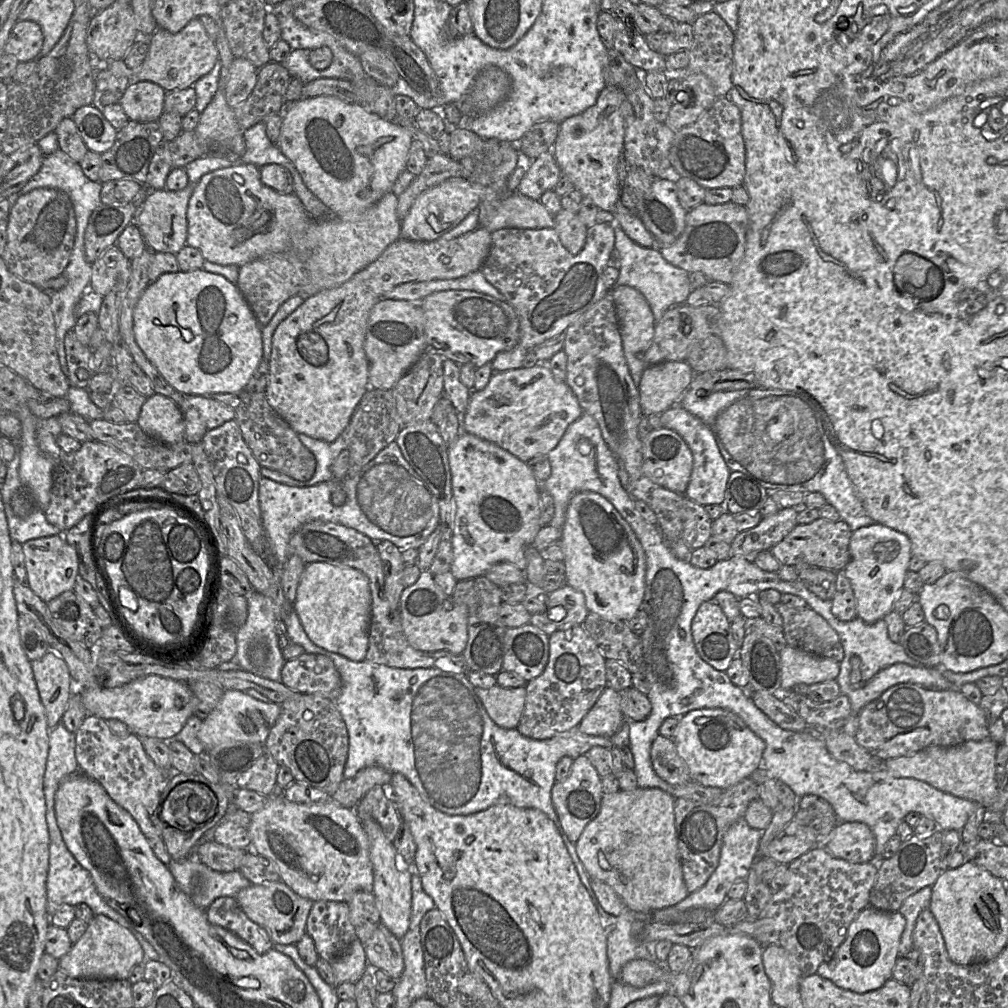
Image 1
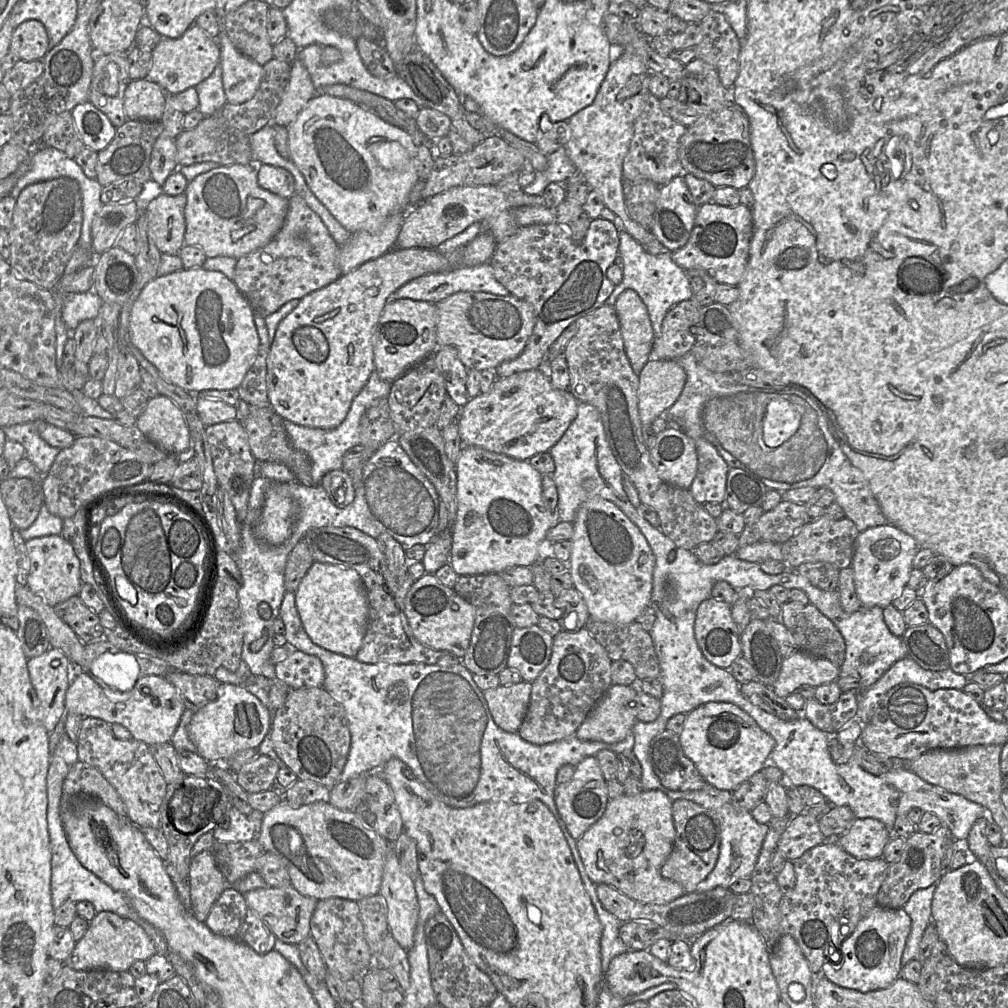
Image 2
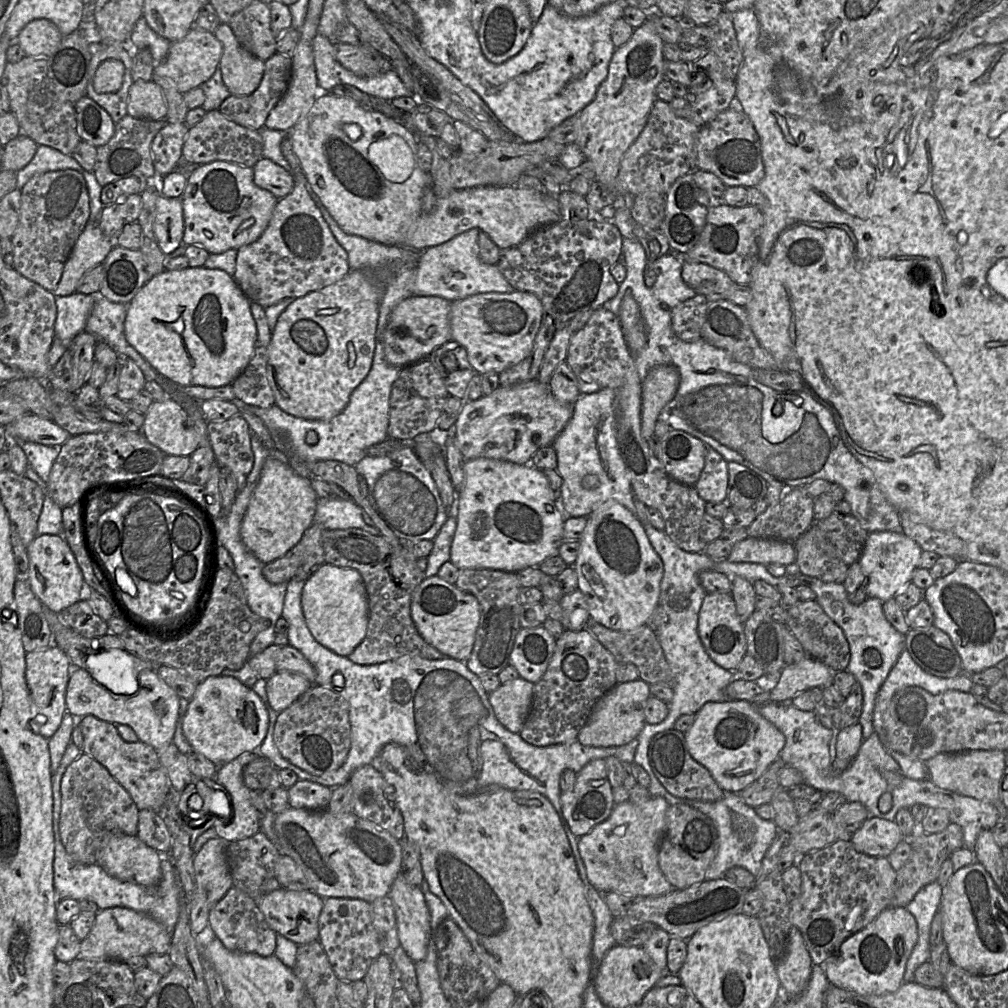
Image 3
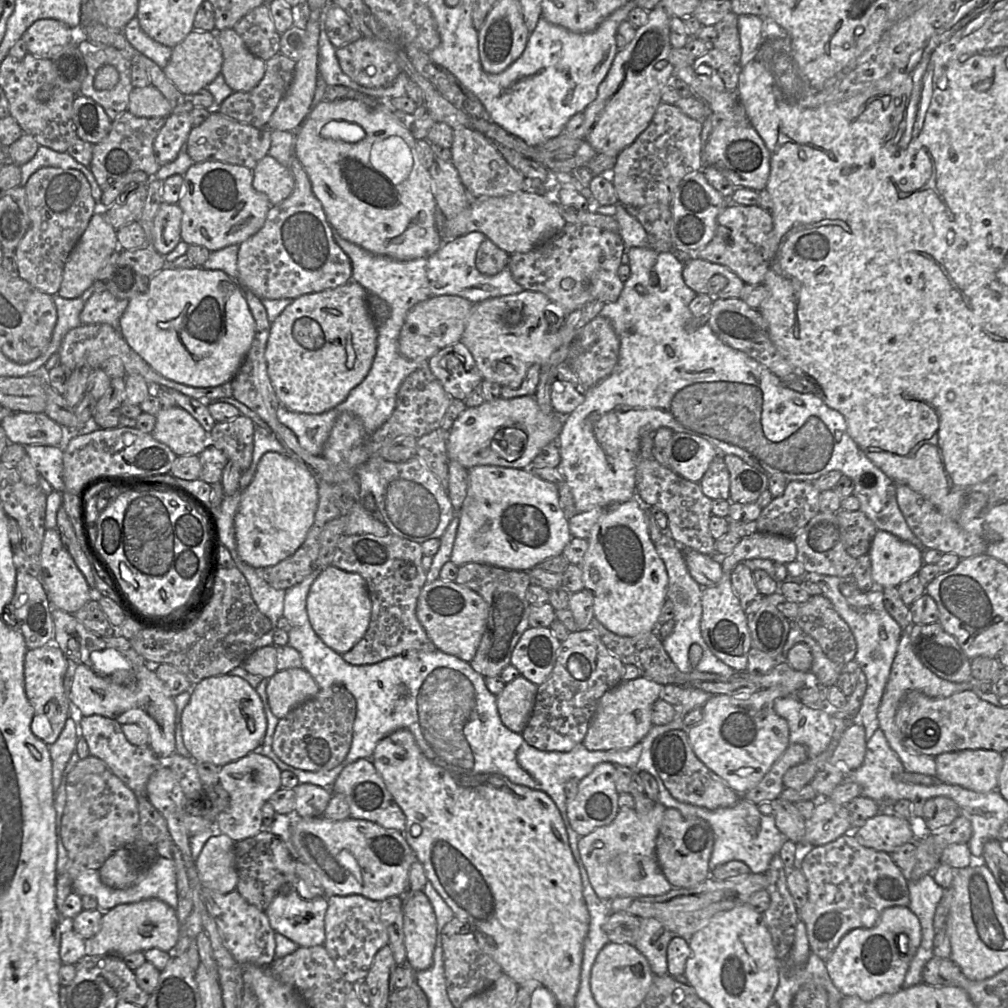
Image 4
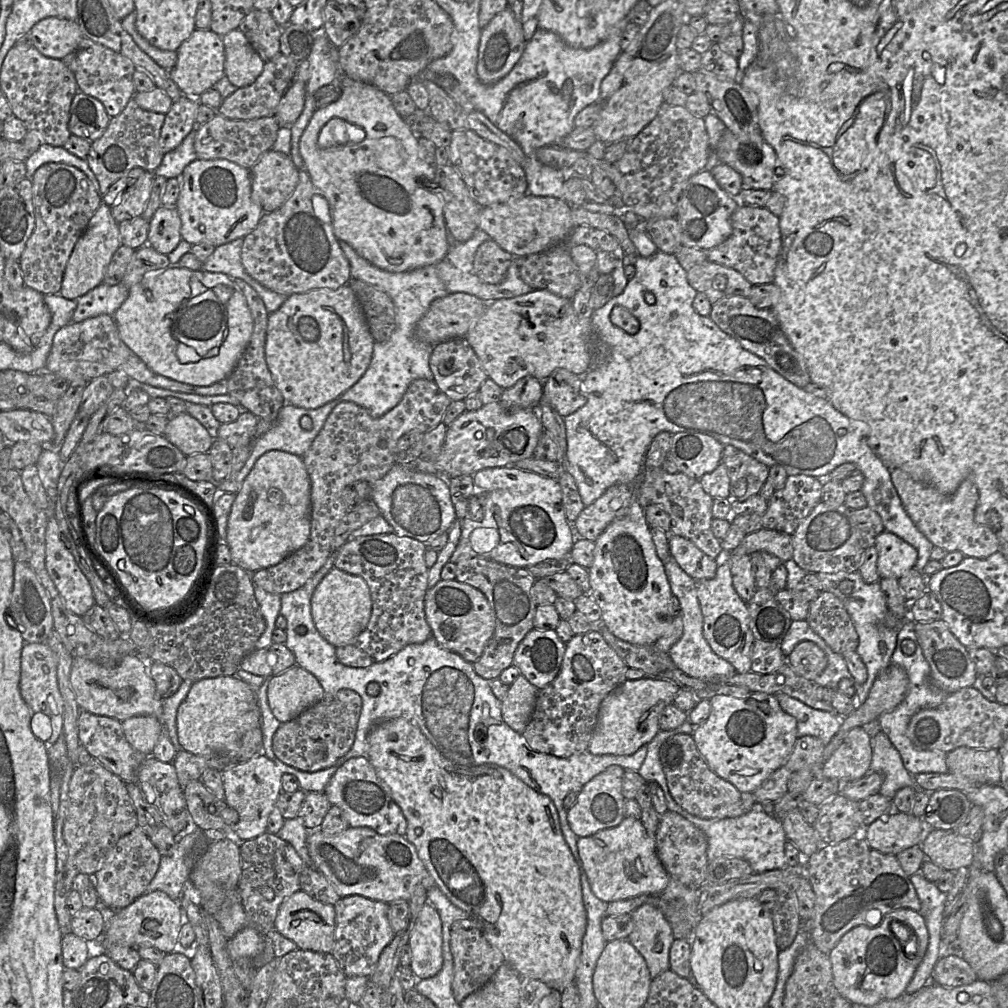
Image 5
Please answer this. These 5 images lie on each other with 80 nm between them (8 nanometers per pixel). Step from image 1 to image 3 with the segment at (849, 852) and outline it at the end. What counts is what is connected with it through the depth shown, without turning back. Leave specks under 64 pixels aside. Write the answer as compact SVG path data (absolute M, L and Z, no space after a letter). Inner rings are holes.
M868 817L849 840L860 853L873 857L887 857L905 838L895 821Z

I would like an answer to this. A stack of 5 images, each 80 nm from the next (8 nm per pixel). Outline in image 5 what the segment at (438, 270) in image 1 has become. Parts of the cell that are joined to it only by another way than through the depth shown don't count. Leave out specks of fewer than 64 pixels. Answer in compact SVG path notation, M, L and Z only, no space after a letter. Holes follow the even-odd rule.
M346 284L338 289L321 288L292 294L278 310L269 313L265 359L284 398L284 405L317 409L341 396L360 380L371 363L374 343L358 298Z

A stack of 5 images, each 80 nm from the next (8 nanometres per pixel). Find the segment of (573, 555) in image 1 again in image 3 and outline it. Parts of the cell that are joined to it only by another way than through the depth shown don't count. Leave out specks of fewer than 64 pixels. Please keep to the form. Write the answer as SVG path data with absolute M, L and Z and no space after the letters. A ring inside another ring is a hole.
M608 500L587 516L579 542L573 567L589 616L615 631L630 631L646 625L659 605L663 563L637 516L617 501Z

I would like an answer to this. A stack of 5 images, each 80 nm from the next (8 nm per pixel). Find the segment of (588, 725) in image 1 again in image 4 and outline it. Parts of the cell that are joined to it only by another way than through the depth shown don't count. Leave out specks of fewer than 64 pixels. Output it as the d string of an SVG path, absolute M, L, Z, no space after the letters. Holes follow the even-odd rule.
M640 676L637 679L622 680L616 687L608 690L598 701L586 736L582 742L591 752L620 751L640 743L653 726L652 706L664 686Z

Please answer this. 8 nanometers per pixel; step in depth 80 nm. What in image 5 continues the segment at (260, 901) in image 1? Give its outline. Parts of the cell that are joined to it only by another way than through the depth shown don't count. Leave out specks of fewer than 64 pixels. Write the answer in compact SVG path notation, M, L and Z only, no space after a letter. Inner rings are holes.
M298 891L280 905L274 929L293 941L301 950L331 953L334 947L335 917L333 905L323 904L312 899L304 891Z

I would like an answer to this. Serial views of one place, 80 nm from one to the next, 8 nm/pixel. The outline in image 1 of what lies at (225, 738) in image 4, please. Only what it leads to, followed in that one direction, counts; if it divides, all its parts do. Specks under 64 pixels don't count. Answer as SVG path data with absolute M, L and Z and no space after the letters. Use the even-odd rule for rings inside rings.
M224 690L216 708L202 721L198 730L198 739L210 749L225 743L250 742L264 744L270 729L281 711L280 704L261 702L244 691Z

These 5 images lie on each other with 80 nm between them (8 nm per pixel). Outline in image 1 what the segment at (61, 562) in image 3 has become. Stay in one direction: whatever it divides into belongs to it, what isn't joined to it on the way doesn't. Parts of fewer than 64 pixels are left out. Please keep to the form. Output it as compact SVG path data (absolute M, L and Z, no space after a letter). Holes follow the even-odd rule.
M62 535L30 539L22 544L27 570L27 585L44 602L74 588L78 572L78 556Z

